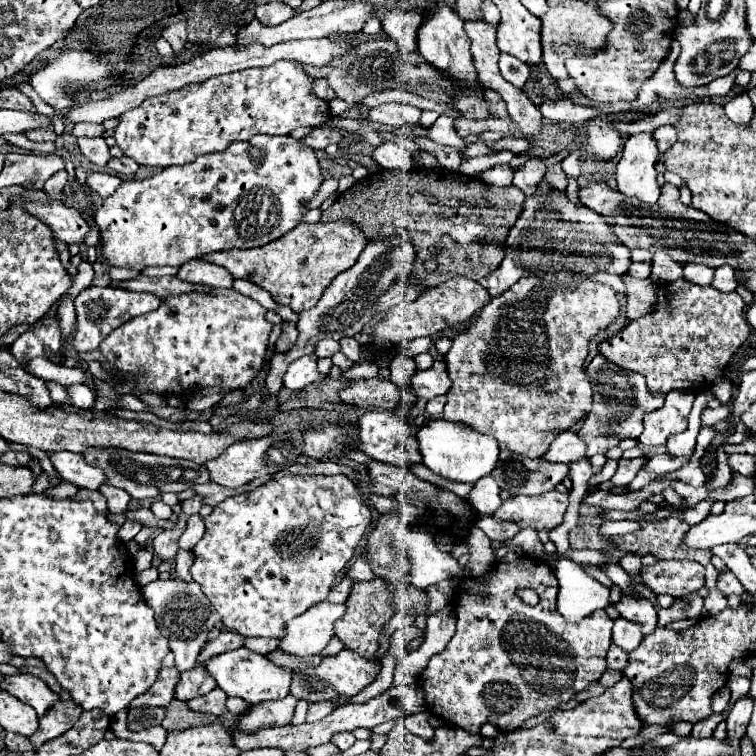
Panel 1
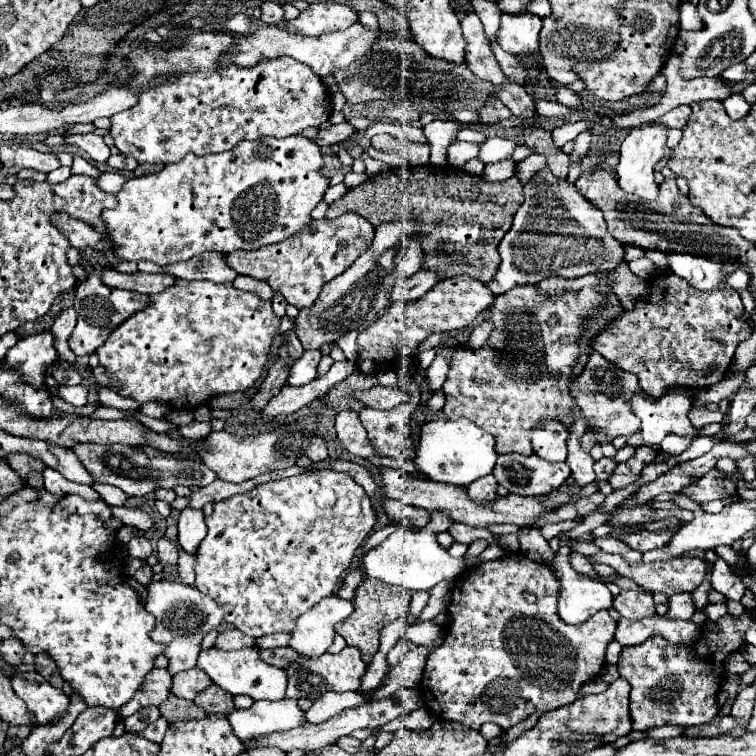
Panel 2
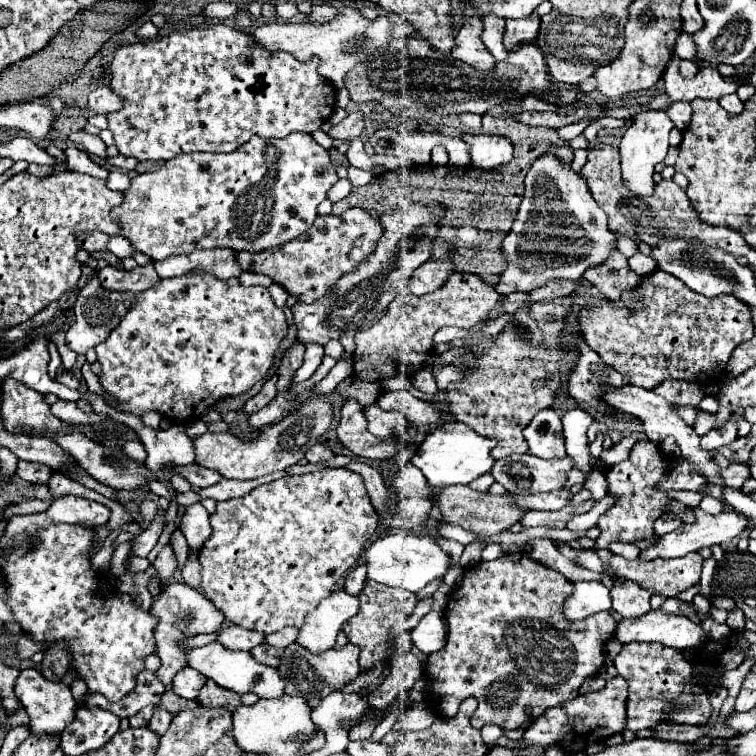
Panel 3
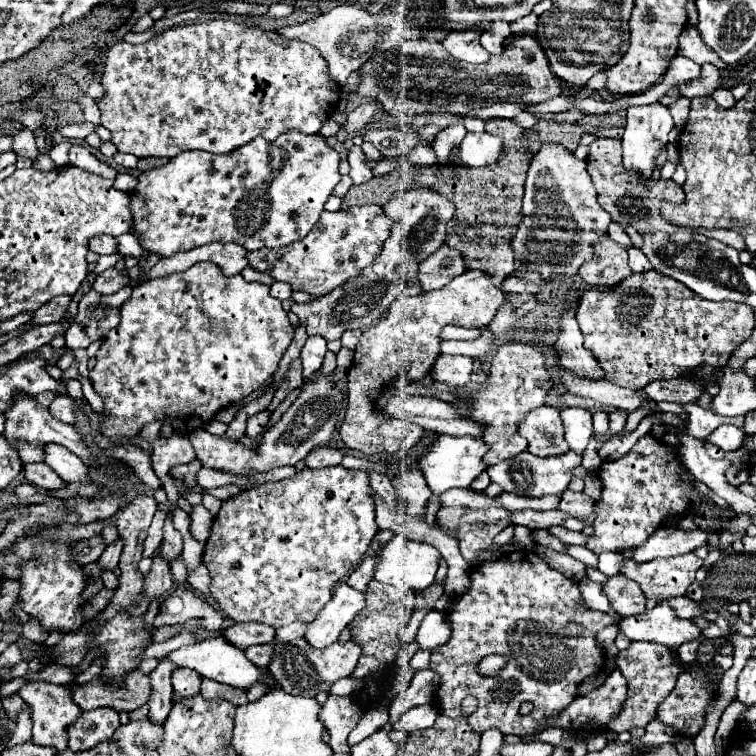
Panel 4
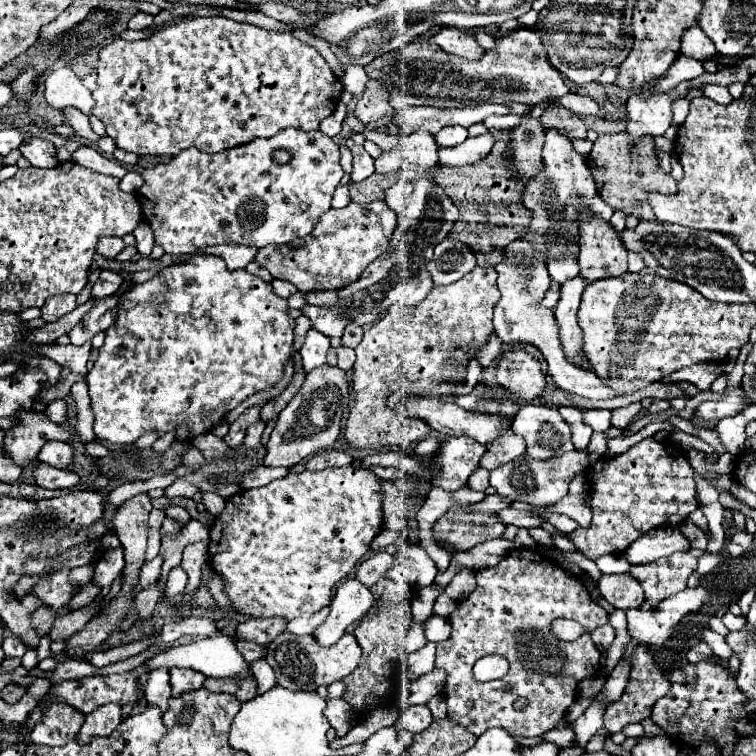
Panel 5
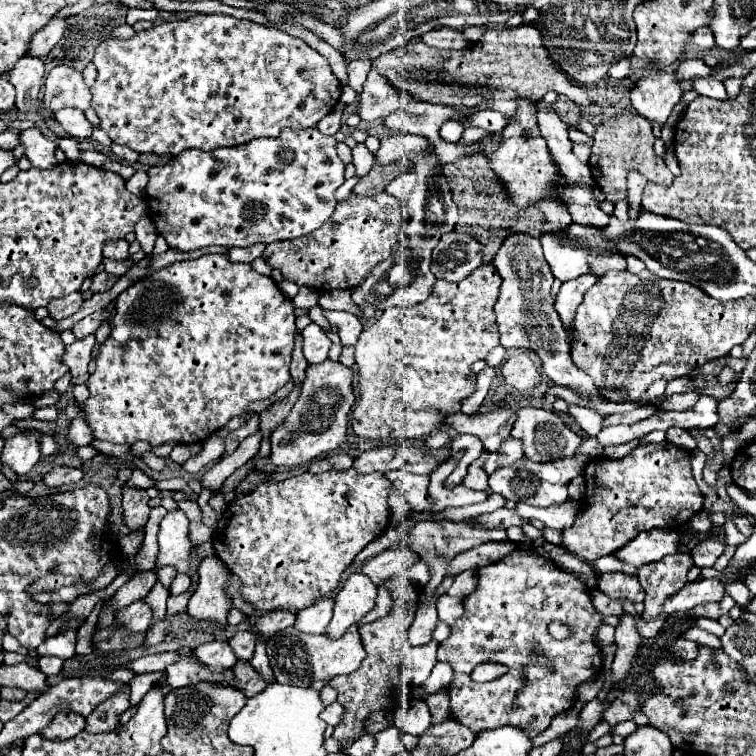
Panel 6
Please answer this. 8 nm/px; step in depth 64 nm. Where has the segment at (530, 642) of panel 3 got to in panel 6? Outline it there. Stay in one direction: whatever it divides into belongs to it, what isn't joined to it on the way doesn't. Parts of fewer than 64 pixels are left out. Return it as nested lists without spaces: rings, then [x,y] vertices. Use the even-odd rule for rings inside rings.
[[[514,550],[498,562],[492,562],[478,570],[478,586],[464,600],[464,616],[452,624],[452,634],[438,648],[438,660],[450,662],[454,668],[454,680],[450,684],[450,712],[452,716],[470,728],[474,734],[482,730],[494,730],[500,726],[518,726],[530,736],[540,734],[550,726],[550,720],[572,708],[576,688],[596,676],[602,670],[602,652],[594,644],[592,636],[602,624],[602,614],[596,612],[590,592],[572,574],[560,570],[552,560],[526,550]],[[558,620],[564,622],[574,636],[556,640],[550,636],[548,626]],[[478,664],[504,664],[508,672],[484,684],[472,682],[470,674]]]

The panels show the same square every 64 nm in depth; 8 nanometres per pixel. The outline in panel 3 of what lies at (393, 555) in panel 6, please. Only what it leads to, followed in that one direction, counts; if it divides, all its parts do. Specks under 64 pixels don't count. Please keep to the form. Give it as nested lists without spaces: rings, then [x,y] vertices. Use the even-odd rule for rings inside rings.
[[[360,564],[360,566],[356,566],[348,576],[346,576],[346,580],[344,580],[344,590],[346,592],[350,592],[350,594],[360,594],[362,592],[362,588],[364,588],[364,584],[366,584],[366,574],[368,572],[368,568],[364,568],[364,564]]]

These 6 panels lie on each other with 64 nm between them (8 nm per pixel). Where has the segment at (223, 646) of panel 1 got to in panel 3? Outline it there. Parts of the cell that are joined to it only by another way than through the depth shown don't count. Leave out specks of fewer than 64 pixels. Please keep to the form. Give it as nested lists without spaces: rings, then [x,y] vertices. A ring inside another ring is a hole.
[[[228,626],[218,634],[218,642],[222,642],[230,650],[252,650],[254,646],[264,642],[264,632],[240,628],[240,626]]]

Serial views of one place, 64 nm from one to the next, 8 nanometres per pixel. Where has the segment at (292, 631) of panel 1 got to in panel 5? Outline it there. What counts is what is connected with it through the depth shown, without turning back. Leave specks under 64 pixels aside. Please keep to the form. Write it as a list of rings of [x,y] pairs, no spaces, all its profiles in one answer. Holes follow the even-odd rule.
[[[356,578],[346,580],[336,590],[336,594],[330,602],[330,616],[314,632],[316,640],[322,646],[336,644],[352,622],[356,622],[368,614],[372,604],[374,604],[374,596],[366,584],[360,584],[360,580],[356,580]]]

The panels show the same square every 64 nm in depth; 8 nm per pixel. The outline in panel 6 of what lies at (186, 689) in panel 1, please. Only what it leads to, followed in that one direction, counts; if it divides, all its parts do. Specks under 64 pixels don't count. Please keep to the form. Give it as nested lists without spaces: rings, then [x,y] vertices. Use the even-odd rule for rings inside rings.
[[[178,648],[178,652],[180,652],[180,660],[176,660],[176,664],[170,664],[166,668],[166,682],[172,688],[190,686],[190,684],[196,684],[200,680],[232,682],[234,678],[232,669],[223,673],[211,672],[208,668],[204,668],[204,664],[196,664],[196,660],[192,660],[190,648]]]

